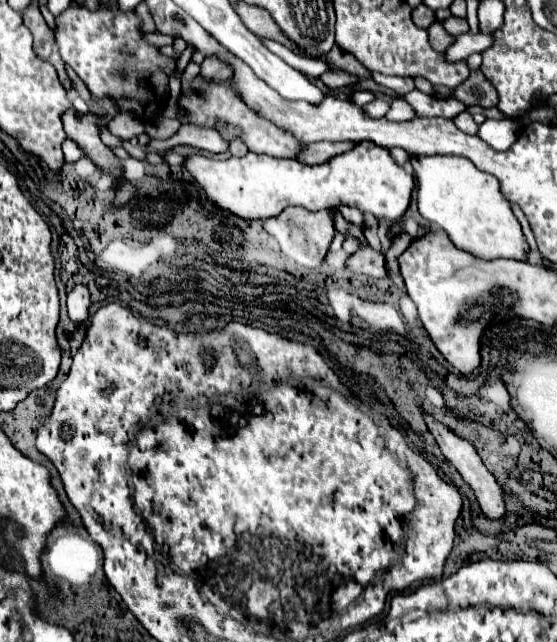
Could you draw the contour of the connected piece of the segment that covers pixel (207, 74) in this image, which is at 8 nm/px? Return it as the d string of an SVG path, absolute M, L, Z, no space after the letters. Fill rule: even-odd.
M215 56L213 58L205 58L203 64L201 64L199 78L201 80L207 80L207 82L223 82L223 80L229 80L231 78L231 68L227 68Z

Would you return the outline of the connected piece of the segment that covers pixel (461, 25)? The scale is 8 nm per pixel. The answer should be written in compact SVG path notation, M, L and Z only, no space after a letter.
M457 16L447 18L447 20L443 22L443 26L445 26L445 30L447 30L449 34L453 34L453 36L459 36L459 34L469 32L469 24L467 24L467 20L465 20L465 18L457 18Z

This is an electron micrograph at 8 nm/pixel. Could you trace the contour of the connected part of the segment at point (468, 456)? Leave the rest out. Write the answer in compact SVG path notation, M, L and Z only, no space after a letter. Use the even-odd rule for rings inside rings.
M427 416L427 426L429 426L429 432L433 434L433 438L437 440L437 444L439 444L439 448L441 448L443 456L457 468L457 472L463 476L463 480L473 488L475 498L477 498L477 502L479 502L479 506L481 506L485 518L489 518L489 520L501 520L501 518L505 518L505 512L507 512L507 510L505 510L505 494L503 494L501 486L497 484L495 476L493 476L493 474L485 468L485 464L481 462L481 458L479 458L479 454L475 452L473 444L467 442L467 440L463 440L463 438L459 438L455 432L451 432L451 430L445 428L443 424L435 422L431 416Z

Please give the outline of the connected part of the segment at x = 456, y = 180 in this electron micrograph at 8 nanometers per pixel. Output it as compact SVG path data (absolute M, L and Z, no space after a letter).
M415 156L411 158L411 168L419 190L419 212L431 224L443 228L457 248L481 260L527 260L531 248L509 202L499 192L499 180L495 176L477 170L463 156Z

